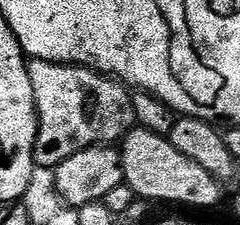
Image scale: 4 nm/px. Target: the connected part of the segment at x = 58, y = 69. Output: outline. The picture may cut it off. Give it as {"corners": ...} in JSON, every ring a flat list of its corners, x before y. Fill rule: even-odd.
{"corners":[[29,59,28,73,36,103,34,158,39,167,54,170,66,162,70,154,78,154,78,150,87,148,115,145,130,129,137,127,128,85,97,72,95,68]]}

